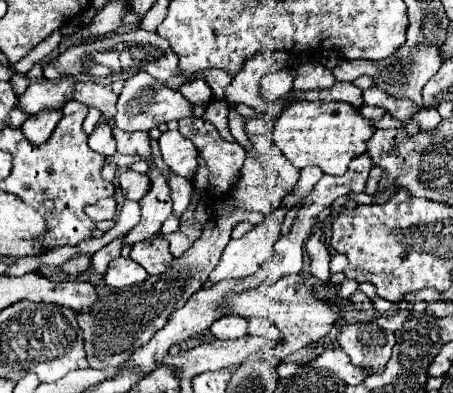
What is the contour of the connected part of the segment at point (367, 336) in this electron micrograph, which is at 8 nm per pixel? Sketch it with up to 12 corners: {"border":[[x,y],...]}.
{"border":[[374,322],[348,324],[338,344],[370,374],[386,368],[394,332]]}

